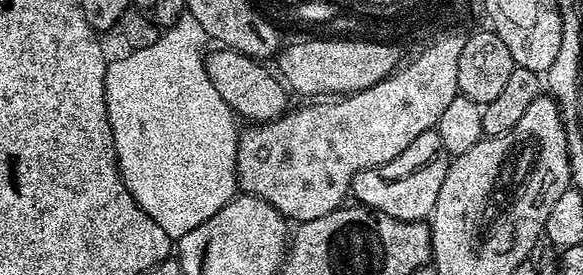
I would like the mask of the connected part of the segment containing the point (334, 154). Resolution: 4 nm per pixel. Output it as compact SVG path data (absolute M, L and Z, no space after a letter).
M443 33L437 35L433 40L436 41L433 44L426 45L405 68L397 67L391 76L386 77L384 80L379 80L374 86L370 86L366 90L353 92L347 98L332 98L327 102L304 102L301 108L295 108L295 106L289 107L284 115L276 120L253 123L251 126L248 126L245 132L243 129L239 133L236 142L236 182L239 191L249 196L262 198L267 204L274 206L274 210L281 212L285 220L301 224L310 222L314 218L322 218L326 214L333 212L335 208L341 207L347 201L344 199L349 199L352 191L352 179L359 172L364 171L365 168L377 168L394 158L398 158L398 154L402 154L402 150L406 150L406 146L410 146L410 142L414 142L414 138L433 131L438 118L442 118L443 112L448 109L450 102L454 102L454 98L459 93L458 58L454 58L454 70L450 74L450 35Z

